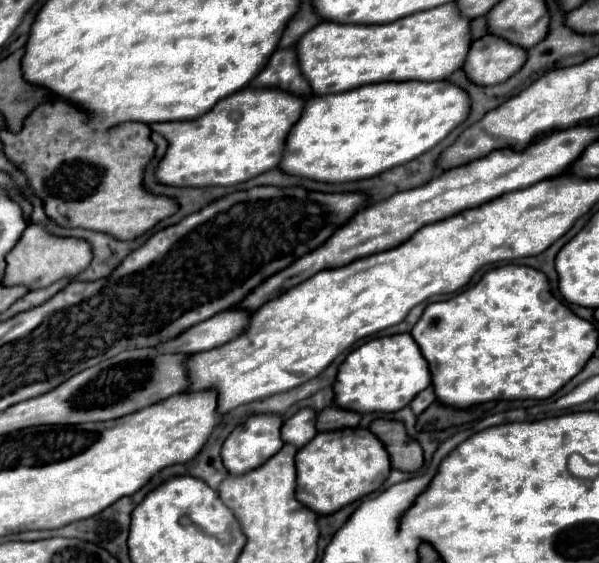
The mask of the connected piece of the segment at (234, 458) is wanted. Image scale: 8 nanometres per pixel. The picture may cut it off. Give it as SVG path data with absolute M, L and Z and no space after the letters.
M256 414L256 416L250 416L244 424L236 426L234 432L226 438L226 442L222 446L222 462L228 470L228 474L242 476L244 472L250 472L250 470L262 466L266 460L270 460L274 454L278 454L280 448L284 446L282 438L280 438L280 426L282 426L282 420L272 414Z

